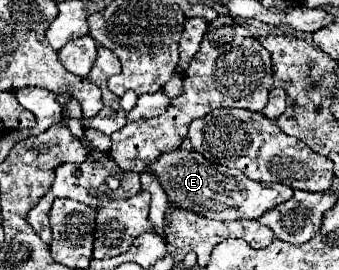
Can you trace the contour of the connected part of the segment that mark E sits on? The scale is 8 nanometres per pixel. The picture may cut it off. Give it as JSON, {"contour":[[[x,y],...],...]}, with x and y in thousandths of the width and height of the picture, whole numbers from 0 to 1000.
{"contour":[[[525,541],[513,563],[472,570],[472,585],[460,585],[431,630],[460,652],[460,667],[496,719],[501,763],[537,763],[537,778],[572,778],[572,793],[596,793],[602,807],[625,815],[761,815],[779,785],[808,778],[867,719],[861,696],[838,681],[755,674],[696,622],[625,607],[555,541]]]}

